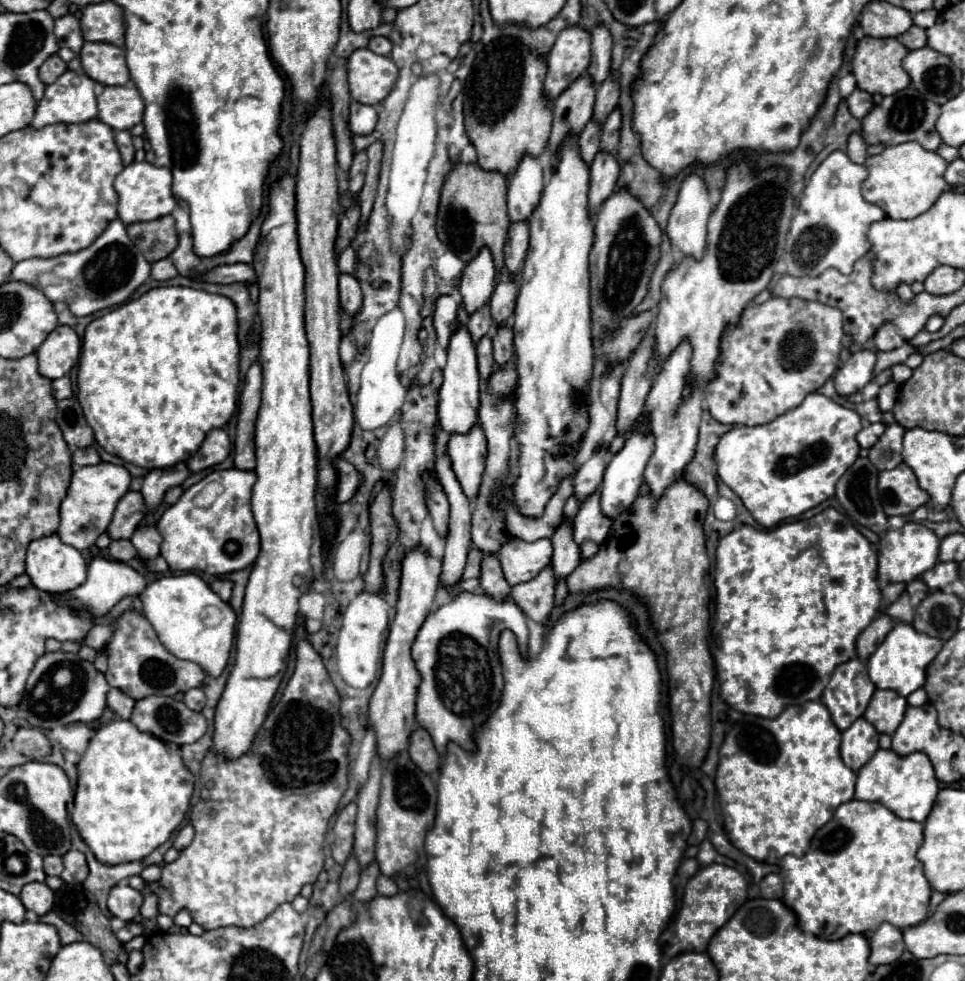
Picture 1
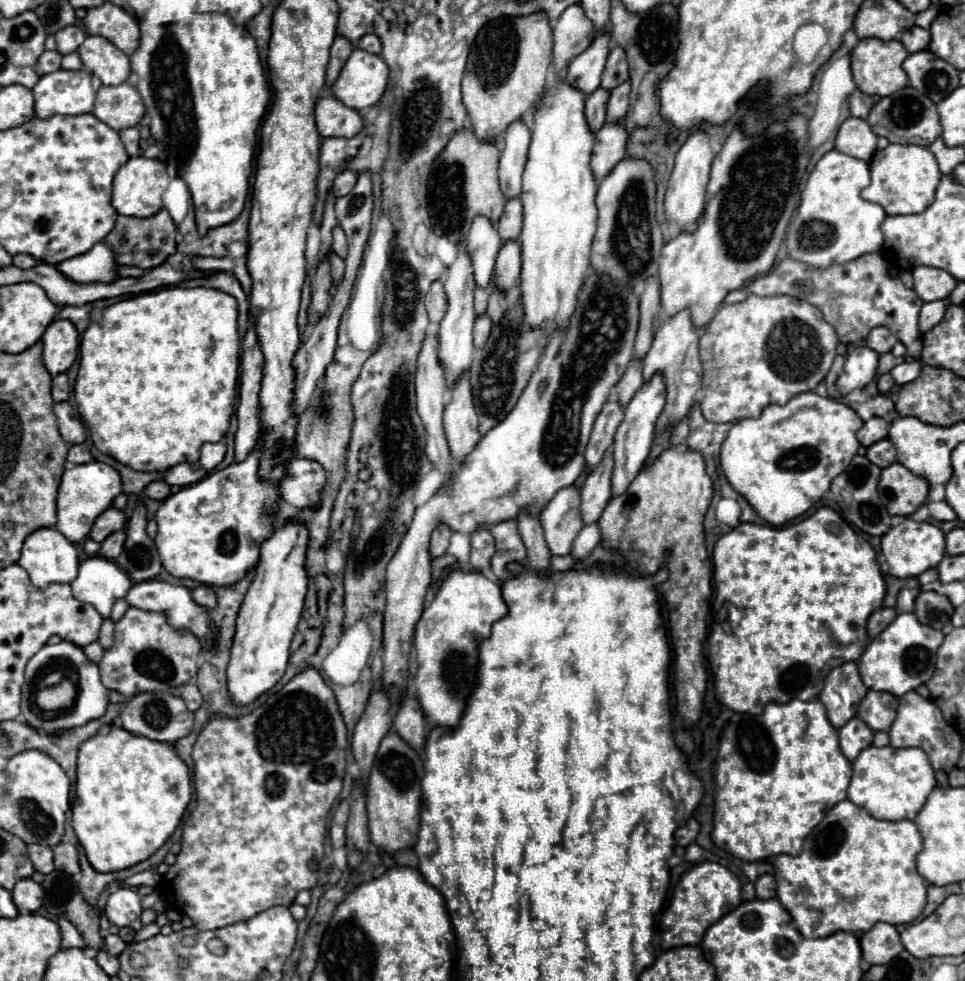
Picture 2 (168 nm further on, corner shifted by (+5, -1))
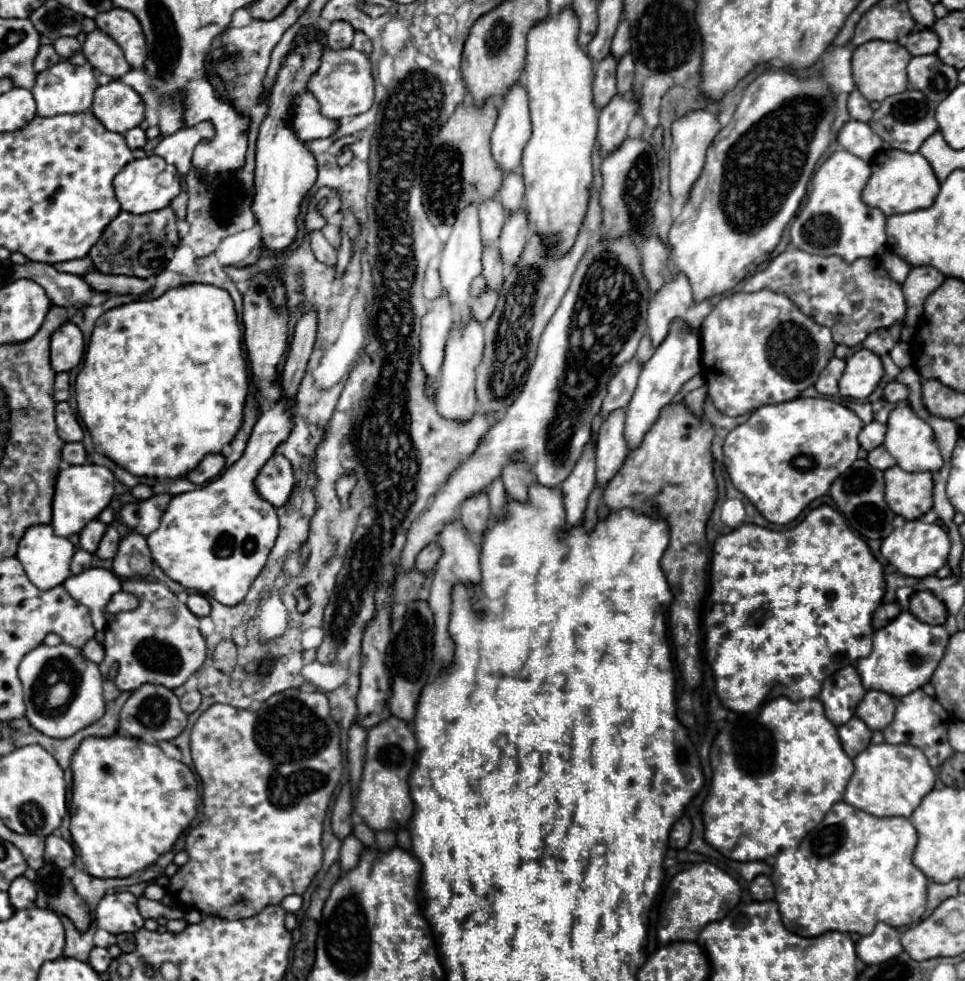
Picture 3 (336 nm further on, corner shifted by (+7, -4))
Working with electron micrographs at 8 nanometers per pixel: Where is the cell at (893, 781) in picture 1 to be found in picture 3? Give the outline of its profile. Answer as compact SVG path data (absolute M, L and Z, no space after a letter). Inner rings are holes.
M868 745L854 759L854 775L846 785L844 801L874 817L910 817L924 795L934 789L936 775L924 753L912 745Z

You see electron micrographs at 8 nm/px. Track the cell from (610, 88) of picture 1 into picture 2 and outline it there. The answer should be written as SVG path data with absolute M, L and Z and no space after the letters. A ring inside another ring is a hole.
M616 46L610 50L610 56L604 68L604 76L602 76L602 86L606 86L606 90L612 90L614 86L622 84L626 78L628 78L626 52L622 46Z

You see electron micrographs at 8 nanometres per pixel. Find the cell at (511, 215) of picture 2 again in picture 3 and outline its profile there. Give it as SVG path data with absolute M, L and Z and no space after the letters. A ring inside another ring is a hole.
M518 171L514 173L506 173L502 187L498 191L498 199L504 205L506 213L516 213L516 209L522 207L522 199L524 199L524 181L520 177Z

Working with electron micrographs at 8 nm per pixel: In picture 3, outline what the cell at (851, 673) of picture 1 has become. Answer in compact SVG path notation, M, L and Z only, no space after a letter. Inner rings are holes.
M852 665L836 671L828 677L820 691L820 701L826 709L826 717L836 725L844 725L856 713L856 705L864 697L866 689L860 683L860 675Z

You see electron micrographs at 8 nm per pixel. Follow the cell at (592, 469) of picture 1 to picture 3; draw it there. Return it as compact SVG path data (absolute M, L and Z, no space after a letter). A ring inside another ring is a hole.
M632 359L628 363L624 363L620 367L620 371L612 377L610 385L608 385L608 395L602 403L602 419L608 417L608 413L612 413L612 409L626 409L626 405L630 403L632 399L632 393L636 389L636 381L638 381L638 375L640 375L640 369L642 365Z

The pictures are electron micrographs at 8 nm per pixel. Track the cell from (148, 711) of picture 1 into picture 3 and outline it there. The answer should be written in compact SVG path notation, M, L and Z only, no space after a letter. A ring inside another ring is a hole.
M142 685L136 689L120 711L120 729L130 737L142 739L146 743L156 743L162 739L178 737L188 723L188 715L180 709L180 699L162 685Z

